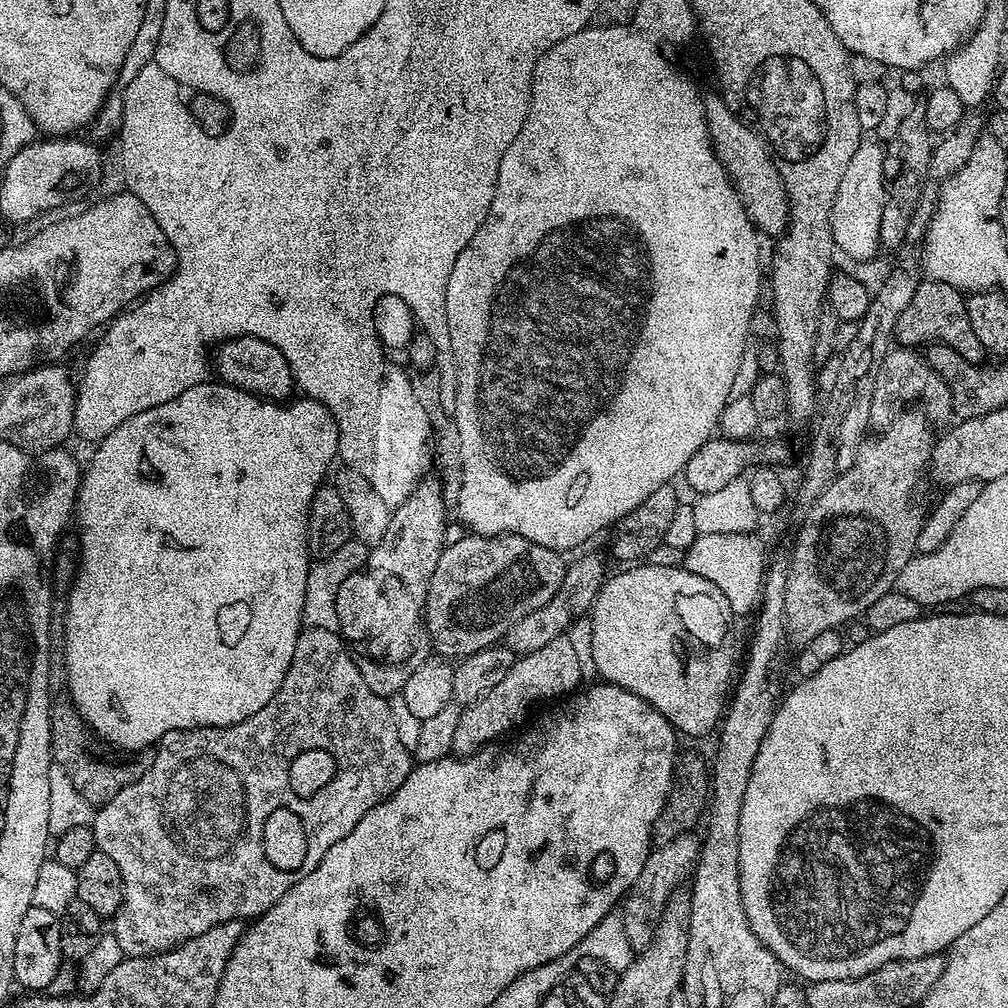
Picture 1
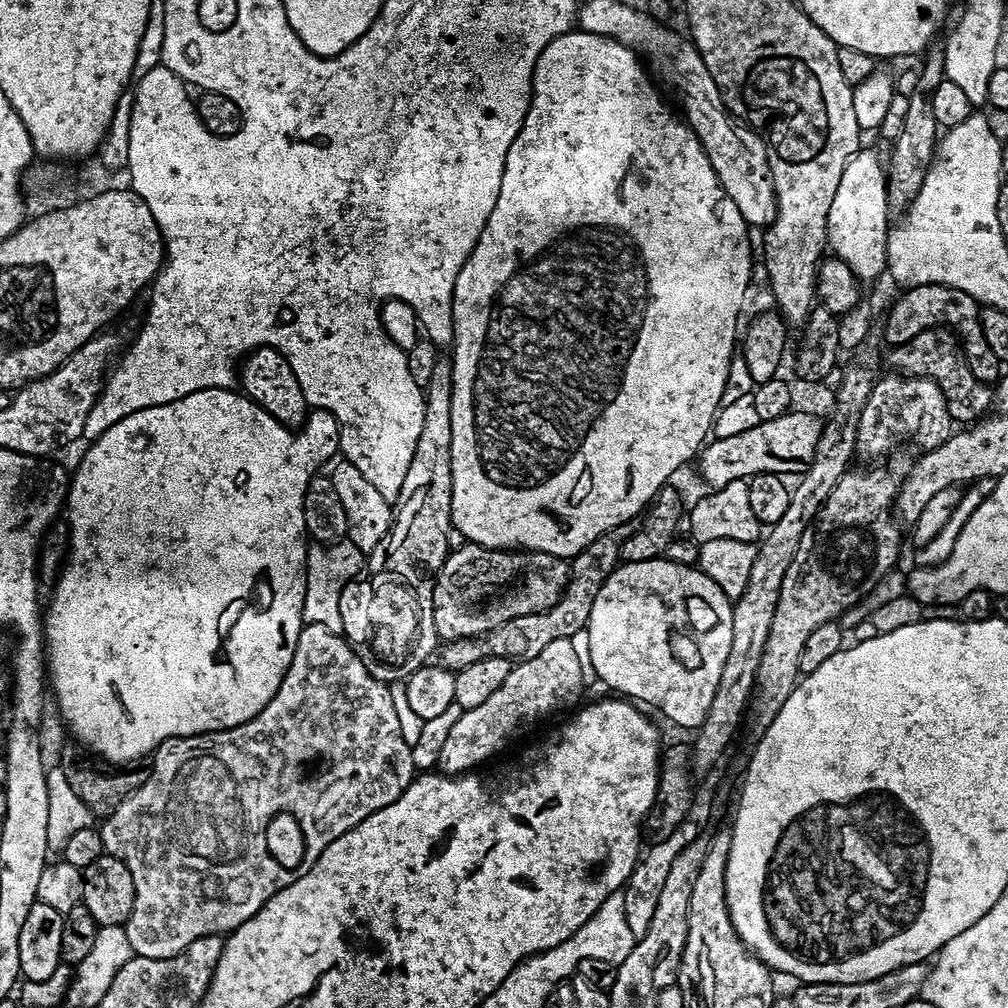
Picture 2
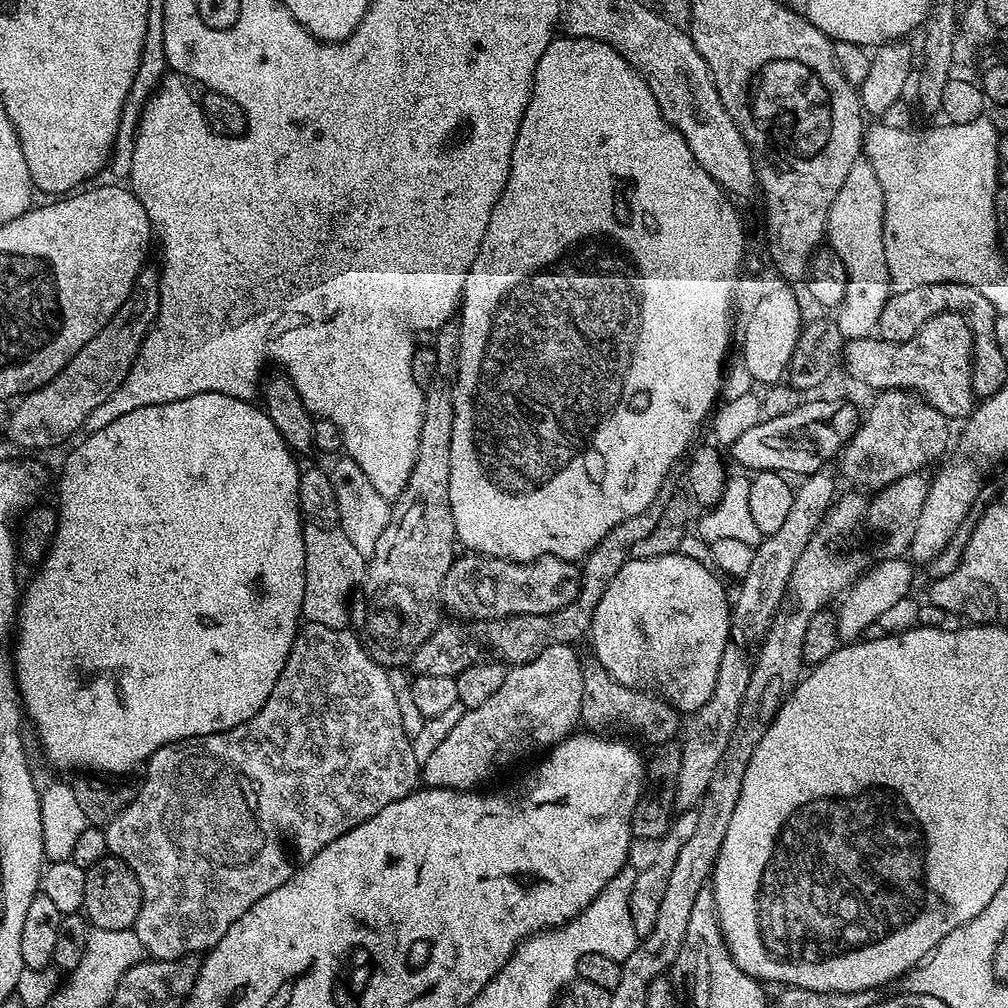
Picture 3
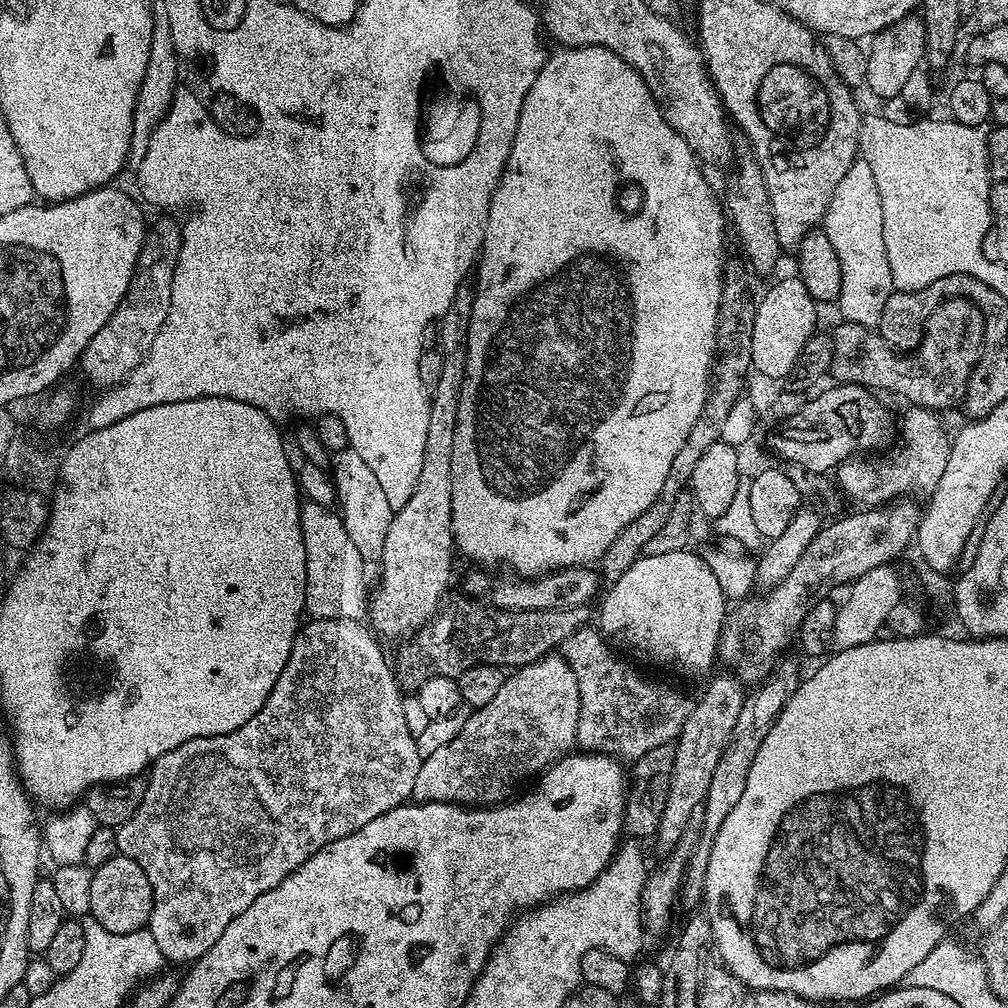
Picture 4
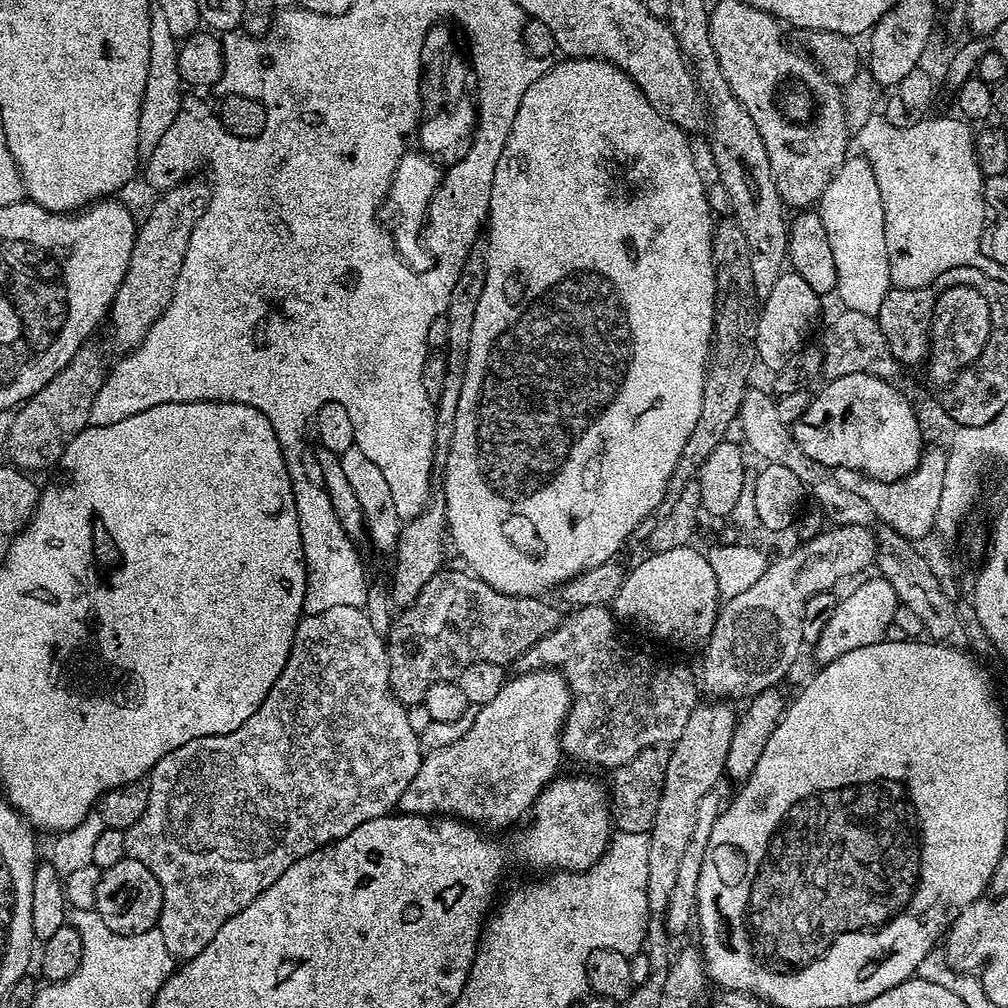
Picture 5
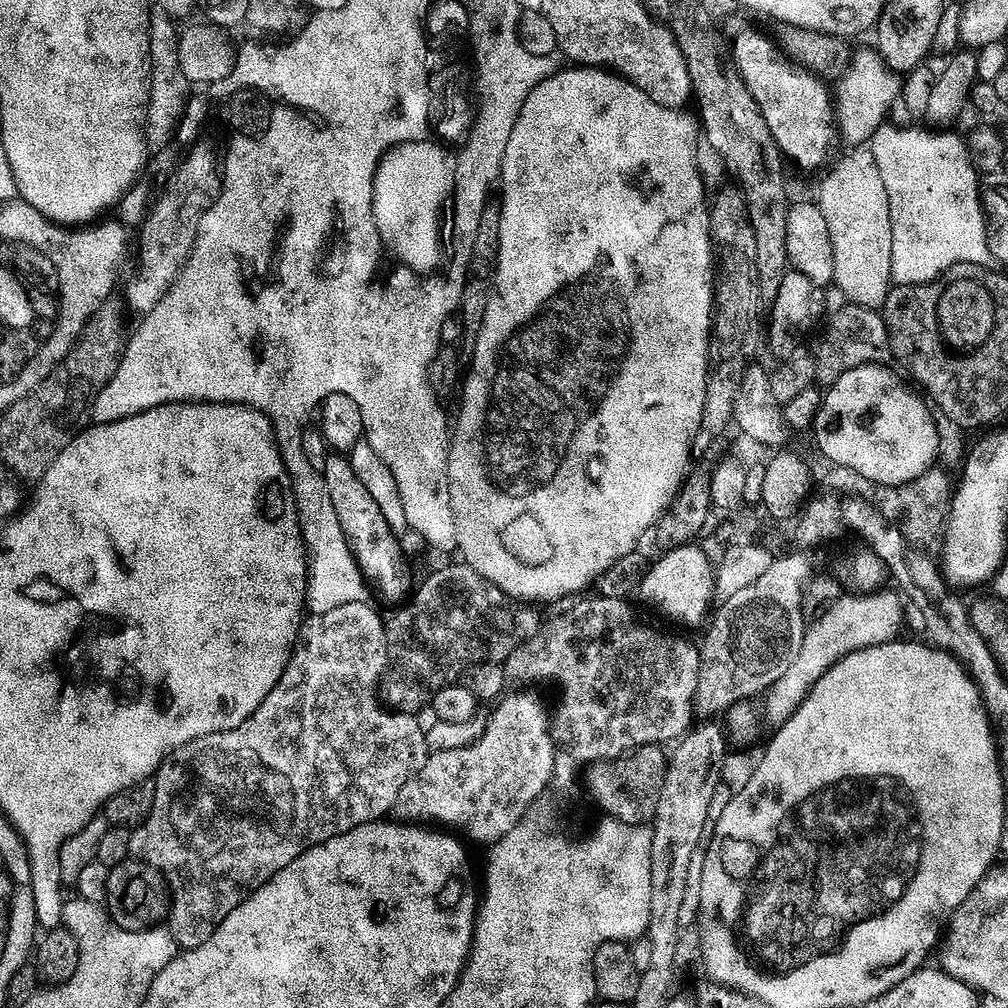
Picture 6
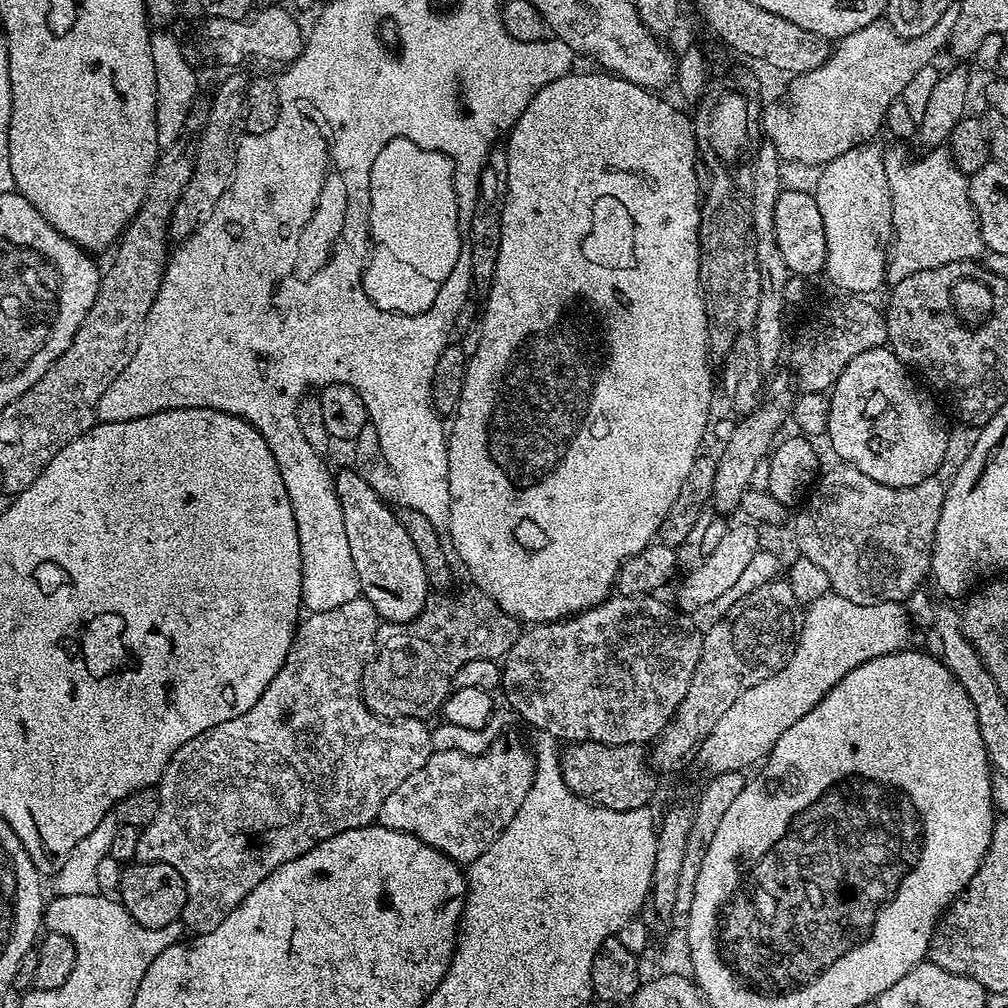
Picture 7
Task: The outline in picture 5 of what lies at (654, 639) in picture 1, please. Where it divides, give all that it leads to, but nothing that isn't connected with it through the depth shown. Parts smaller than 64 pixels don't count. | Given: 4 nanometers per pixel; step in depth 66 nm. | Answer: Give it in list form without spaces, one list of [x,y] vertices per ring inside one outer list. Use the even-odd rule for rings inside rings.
[[[693,545],[676,547],[674,550],[651,553],[633,571],[625,575],[623,585],[614,601],[614,610],[617,615],[622,615],[636,620],[640,625],[650,631],[666,638],[705,643],[712,633],[714,622],[719,612],[720,587],[716,580],[713,566],[709,564],[707,555],[698,552]]]

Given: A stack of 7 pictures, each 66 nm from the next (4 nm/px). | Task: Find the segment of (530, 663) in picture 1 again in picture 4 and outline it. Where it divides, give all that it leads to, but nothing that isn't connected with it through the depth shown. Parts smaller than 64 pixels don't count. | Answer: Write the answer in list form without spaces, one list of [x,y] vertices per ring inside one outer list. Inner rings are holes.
[[[549,654],[532,664],[521,664],[511,674],[505,675],[502,690],[494,694],[491,702],[467,713],[468,721],[460,724],[454,742],[446,742],[446,746],[421,759],[418,778],[414,778],[412,800],[422,804],[446,802],[465,806],[505,803],[523,780],[539,777],[548,765],[555,764],[577,747],[579,705],[578,678],[574,678],[574,670],[570,670],[563,656]]]

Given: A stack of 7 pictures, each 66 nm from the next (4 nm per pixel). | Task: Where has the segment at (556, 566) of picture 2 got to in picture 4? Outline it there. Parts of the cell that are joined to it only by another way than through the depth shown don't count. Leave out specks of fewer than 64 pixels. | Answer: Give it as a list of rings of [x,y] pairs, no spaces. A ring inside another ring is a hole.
[[[588,566],[557,568],[544,573],[543,576],[531,578],[517,578],[512,574],[487,576],[484,572],[472,572],[464,580],[464,588],[468,591],[465,593],[469,597],[483,598],[489,605],[497,608],[509,608],[512,612],[546,610],[547,608],[579,608],[587,605],[589,603],[587,600],[595,598],[601,580],[599,575],[596,577],[590,569],[584,567]]]

